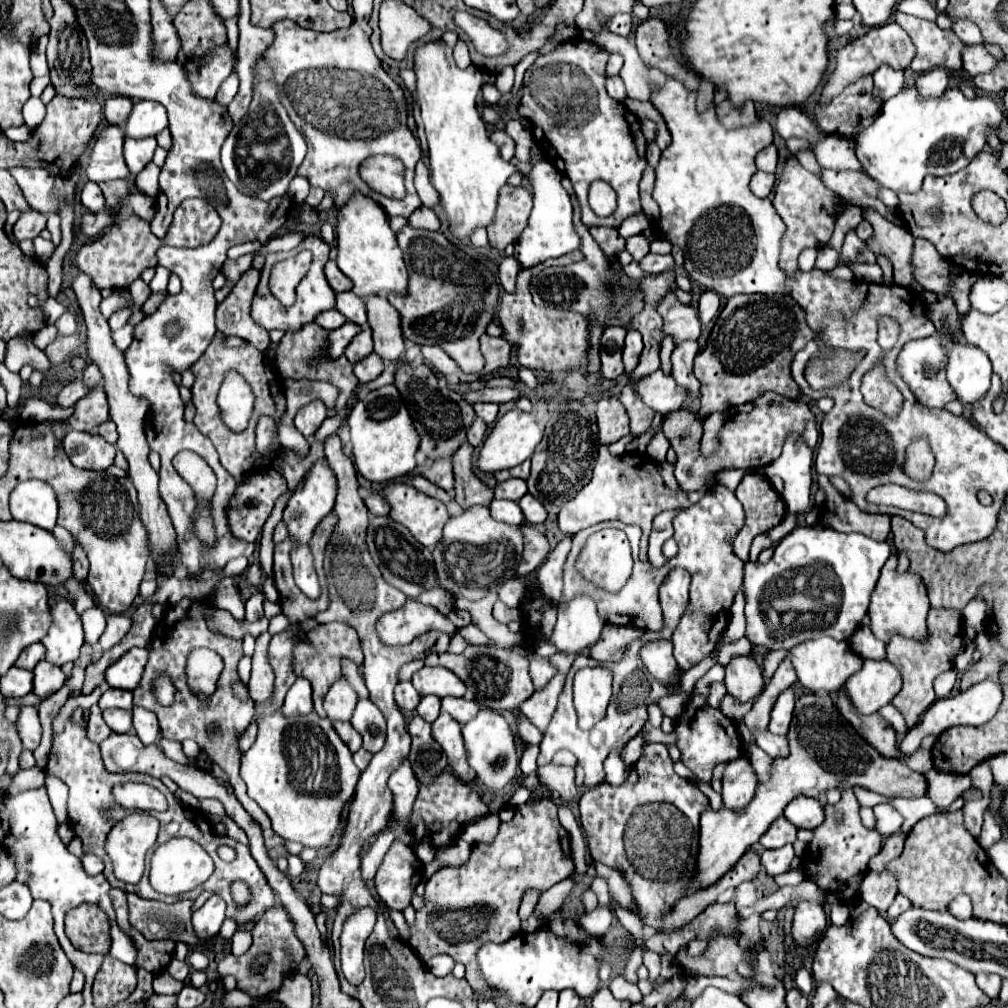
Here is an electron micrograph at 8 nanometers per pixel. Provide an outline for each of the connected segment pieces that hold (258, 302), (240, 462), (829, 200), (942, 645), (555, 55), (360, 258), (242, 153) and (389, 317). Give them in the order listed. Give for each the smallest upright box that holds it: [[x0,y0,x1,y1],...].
[[252,235,336,331],[190,331,286,483],[774,157,836,277],[886,609,964,727],[520,39,647,227],[336,195,408,299],[222,57,306,201],[366,297,404,361]]

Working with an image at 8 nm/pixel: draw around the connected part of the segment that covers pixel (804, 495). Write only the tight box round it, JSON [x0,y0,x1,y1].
[764,435,814,515]

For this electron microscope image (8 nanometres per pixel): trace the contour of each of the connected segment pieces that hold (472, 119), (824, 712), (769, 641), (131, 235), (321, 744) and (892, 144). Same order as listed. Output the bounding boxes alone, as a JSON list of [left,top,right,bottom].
[[414,41,516,241],[694,695,926,887],[744,527,892,649],[72,215,162,289],[240,711,360,847],[856,87,1004,193]]

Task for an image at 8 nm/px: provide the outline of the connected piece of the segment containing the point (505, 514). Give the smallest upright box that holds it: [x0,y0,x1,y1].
[490,499,524,527]

